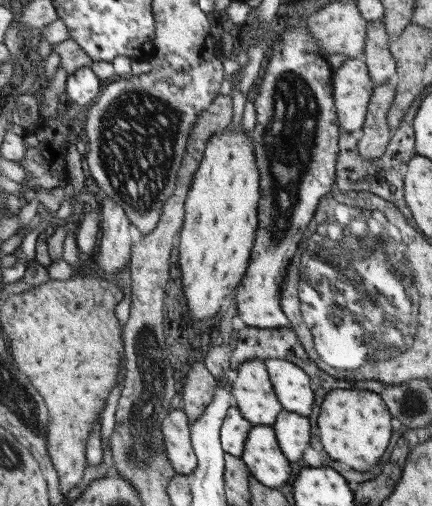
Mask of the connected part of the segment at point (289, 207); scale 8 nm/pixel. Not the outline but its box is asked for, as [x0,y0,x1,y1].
[236,21,342,329]

